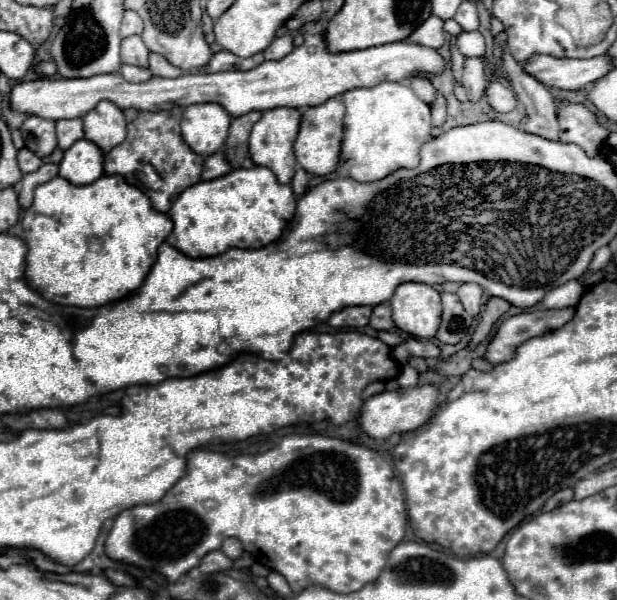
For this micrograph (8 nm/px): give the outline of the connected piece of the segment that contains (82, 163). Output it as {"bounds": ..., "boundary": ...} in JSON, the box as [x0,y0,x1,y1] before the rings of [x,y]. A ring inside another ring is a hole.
{"bounds":[58,139,104,185],"boundary":[[[80,139],[64,151],[62,161],[58,163],[58,175],[72,185],[88,185],[104,175],[102,161],[102,151],[88,139]]]}

